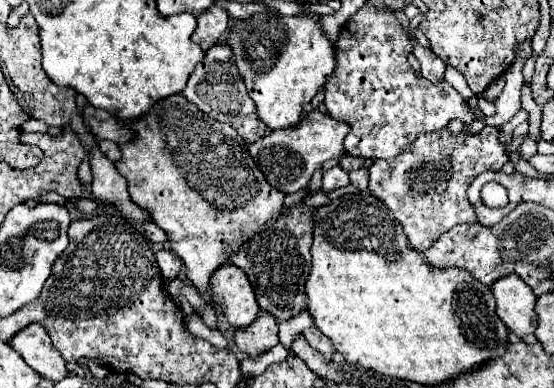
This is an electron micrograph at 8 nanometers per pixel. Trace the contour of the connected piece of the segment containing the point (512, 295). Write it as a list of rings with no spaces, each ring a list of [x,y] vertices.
[[[505,276],[491,286],[497,300],[497,316],[517,336],[533,334],[537,328],[533,290],[519,276]]]

